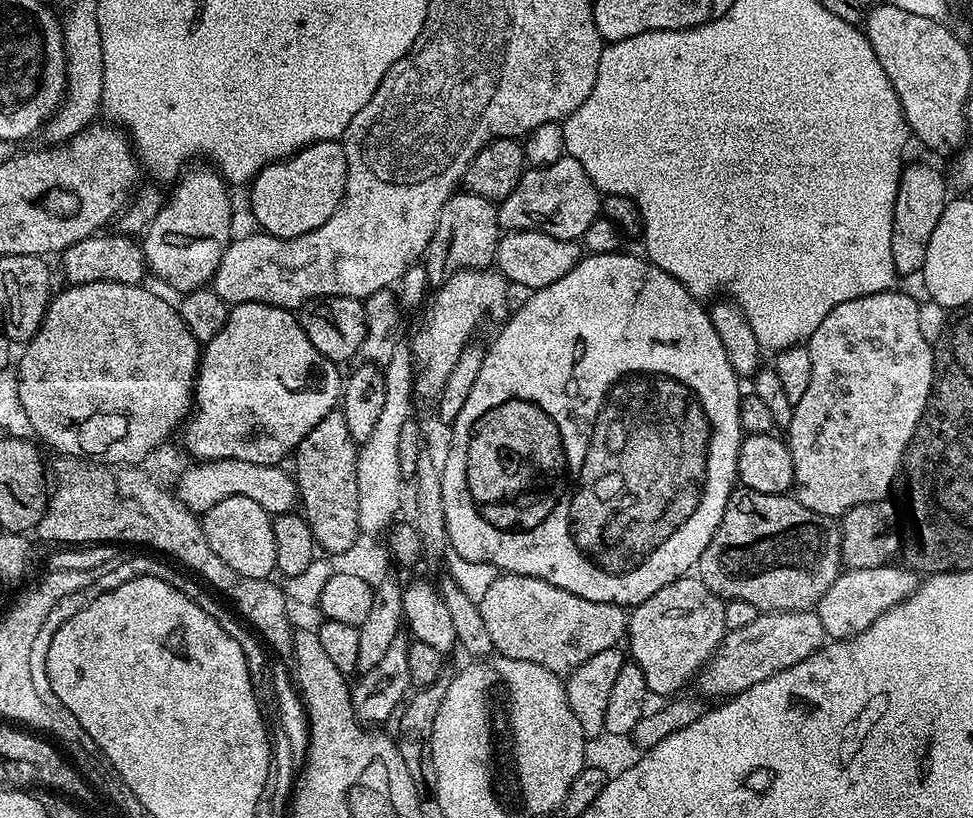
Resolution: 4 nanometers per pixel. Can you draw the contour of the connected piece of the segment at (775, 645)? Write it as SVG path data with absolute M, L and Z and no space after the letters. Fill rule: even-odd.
M816 611L765 612L758 618L754 618L754 622L750 622L750 626L742 626L742 630L725 631L724 639L716 647L711 660L700 669L695 677L694 684L701 688L699 691L705 697L720 696L716 698L727 698L729 696L736 696L742 690L746 690L750 686L754 686L758 682L762 682L766 678L786 670L790 666L810 658L819 648L824 647L825 643L824 627Z

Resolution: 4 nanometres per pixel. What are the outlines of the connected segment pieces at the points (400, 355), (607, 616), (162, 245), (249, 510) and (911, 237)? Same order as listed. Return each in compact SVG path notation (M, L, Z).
M400 341L396 350L392 352L391 359L383 365L383 370L386 378L385 405L382 406L381 417L378 418L373 433L357 449L355 462L358 526L361 535L375 538L379 537L380 533L383 535L395 523L396 514L402 502L404 477L398 461L398 436L406 421L412 418L416 377L413 347L407 341Z
M497 575L478 603L482 622L490 630L493 649L499 655L534 662L557 674L570 673L582 662L590 662L594 654L617 647L628 626L621 605L590 602L533 576Z
M207 167L194 169L192 176L185 175L175 185L177 188L173 190L172 196L170 192L164 209L142 236L147 271L165 280L176 294L205 287L215 276L222 262L222 254L226 254L234 239L229 185L215 167Z
M241 496L226 498L226 502L218 502L218 506L203 513L202 523L206 542L210 542L214 554L218 554L226 566L238 570L238 574L246 574L246 578L267 580L276 572L272 516L262 510L258 502L250 502L250 498Z
M912 164L909 168L907 165L901 171L890 242L890 258L894 258L897 277L912 276L915 272L916 275L923 273L930 234L934 234L934 226L938 226L938 218L942 218L942 210L950 199L947 187L949 185L946 183L945 173L943 176L938 169L931 168L928 164Z

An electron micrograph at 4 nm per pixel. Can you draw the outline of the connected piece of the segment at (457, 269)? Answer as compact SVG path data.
M467 190L457 191L449 198L442 206L434 238L426 253L429 285L439 286L451 276L469 270L488 270L495 265L496 248L502 235L496 209L493 201Z

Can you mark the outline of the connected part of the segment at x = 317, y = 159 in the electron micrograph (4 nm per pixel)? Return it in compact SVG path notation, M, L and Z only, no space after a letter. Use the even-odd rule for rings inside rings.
M320 140L292 153L291 156L268 164L251 181L252 216L269 236L298 238L318 230L338 210L344 197L348 167L340 140Z

